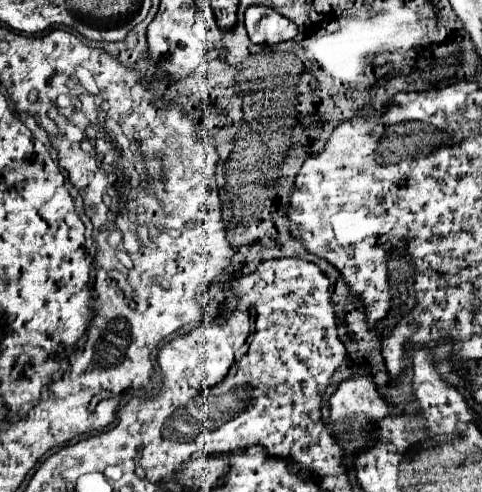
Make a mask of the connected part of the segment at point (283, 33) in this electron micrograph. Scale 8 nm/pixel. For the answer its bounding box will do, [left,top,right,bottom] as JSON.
[246,5,298,45]

